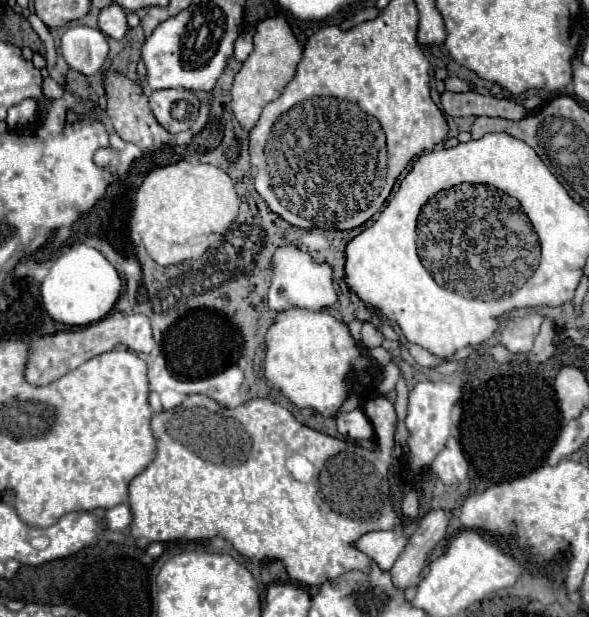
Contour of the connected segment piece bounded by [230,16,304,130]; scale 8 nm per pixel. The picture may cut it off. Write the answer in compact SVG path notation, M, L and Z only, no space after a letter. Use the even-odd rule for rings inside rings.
M282 16L266 18L256 26L254 52L248 56L242 70L234 78L232 102L230 102L230 108L232 108L238 124L244 130L252 130L254 124L258 124L258 120L260 120L262 108L268 102L274 102L282 94L284 86L294 76L298 62L302 60L302 52L304 52L304 48L298 44L288 22Z

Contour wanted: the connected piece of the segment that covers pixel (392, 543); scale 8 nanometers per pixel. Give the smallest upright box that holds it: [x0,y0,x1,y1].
[356,530,408,570]

